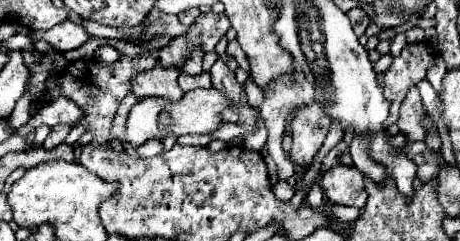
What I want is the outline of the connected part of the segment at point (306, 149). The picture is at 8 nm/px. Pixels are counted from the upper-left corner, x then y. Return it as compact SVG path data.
M318 101L302 107L290 123L292 149L290 159L298 165L308 165L322 147L330 127L330 115L324 113Z

